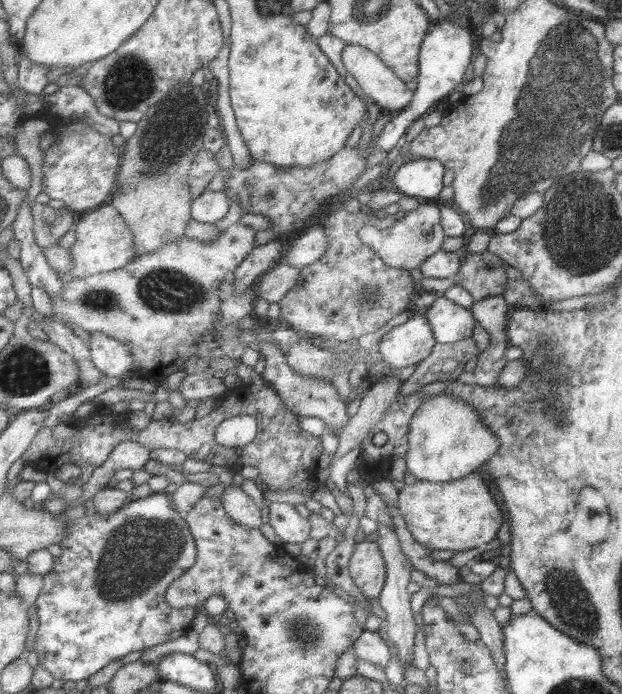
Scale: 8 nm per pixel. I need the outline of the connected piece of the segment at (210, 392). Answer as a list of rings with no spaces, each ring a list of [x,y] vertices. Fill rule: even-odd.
[[[211,371],[203,373],[188,374],[180,386],[180,392],[188,400],[210,398],[216,395],[223,395],[229,386],[226,386],[223,378],[216,378]]]

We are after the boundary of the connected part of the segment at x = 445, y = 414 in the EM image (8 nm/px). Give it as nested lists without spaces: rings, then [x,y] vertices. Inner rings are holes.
[[[440,394],[426,400],[411,419],[410,450],[405,459],[408,471],[417,481],[446,483],[480,471],[499,446],[500,441],[483,424],[473,407],[462,399]]]

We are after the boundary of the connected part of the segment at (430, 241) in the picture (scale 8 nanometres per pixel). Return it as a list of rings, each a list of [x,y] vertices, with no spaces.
[[[424,204],[416,210],[405,213],[402,218],[397,218],[390,227],[379,229],[377,225],[366,225],[360,231],[362,240],[378,251],[386,264],[392,267],[414,270],[432,254],[442,248],[445,241],[445,232],[440,222],[440,204]]]

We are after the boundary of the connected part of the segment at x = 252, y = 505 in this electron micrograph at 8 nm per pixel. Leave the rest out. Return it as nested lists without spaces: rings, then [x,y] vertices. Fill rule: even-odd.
[[[228,486],[222,495],[226,510],[234,520],[250,526],[252,529],[262,528],[264,518],[262,518],[262,508],[253,496],[250,496],[243,488]]]

